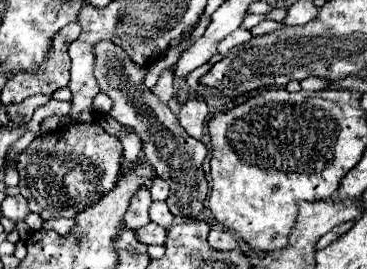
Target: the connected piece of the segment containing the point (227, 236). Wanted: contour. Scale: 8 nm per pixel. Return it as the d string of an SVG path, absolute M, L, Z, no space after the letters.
M213 228L209 232L209 244L211 244L211 248L217 248L217 250L239 248L239 242L235 240L235 236L231 232L225 232L225 230L219 230L219 228Z

